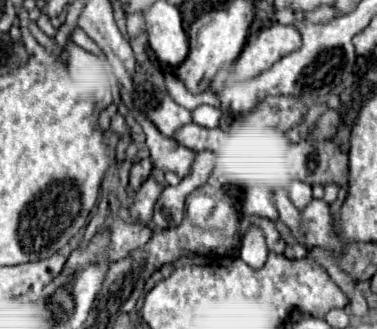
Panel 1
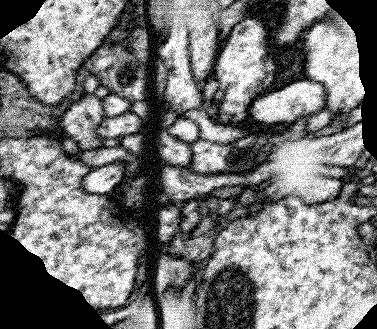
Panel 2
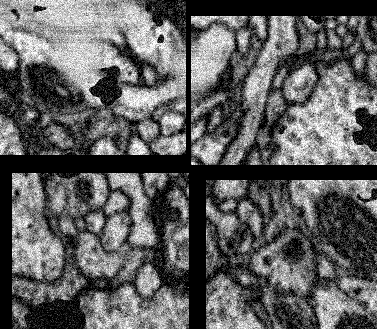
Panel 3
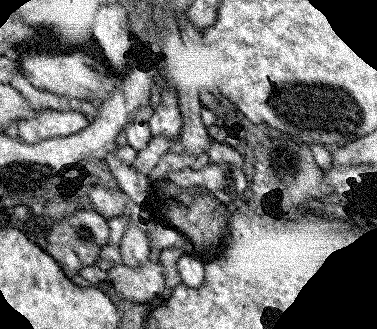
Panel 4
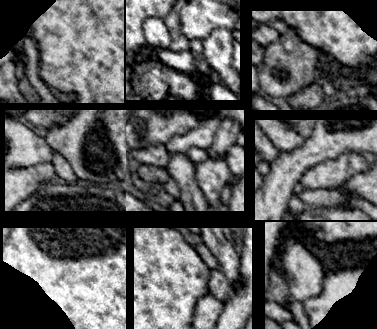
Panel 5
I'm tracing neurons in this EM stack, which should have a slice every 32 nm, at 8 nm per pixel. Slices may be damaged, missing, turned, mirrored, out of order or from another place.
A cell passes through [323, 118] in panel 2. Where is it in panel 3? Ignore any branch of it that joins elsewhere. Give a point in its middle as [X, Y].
[244, 37]

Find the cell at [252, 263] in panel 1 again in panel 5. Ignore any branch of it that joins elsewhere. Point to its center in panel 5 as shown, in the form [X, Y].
[155, 34]

